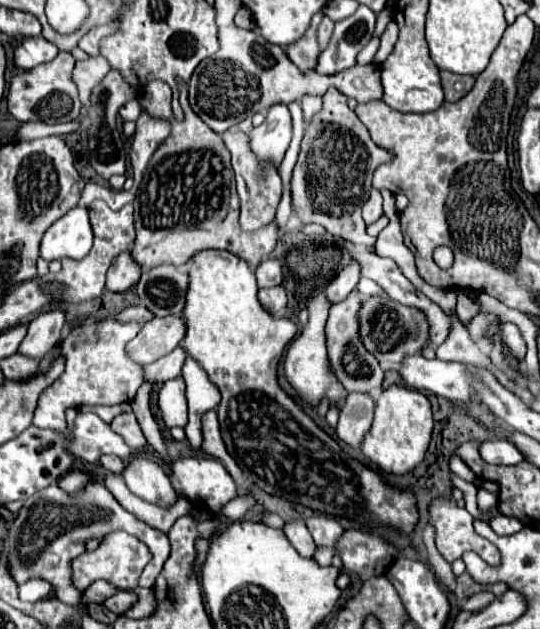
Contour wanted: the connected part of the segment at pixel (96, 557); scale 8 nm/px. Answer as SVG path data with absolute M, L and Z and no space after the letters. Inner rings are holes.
M115 531L115 533L109 533L95 551L85 551L73 561L73 583L79 591L83 591L87 589L89 583L97 579L107 579L121 589L129 589L137 585L137 579L149 559L151 559L151 553L139 539L127 535L125 531Z

